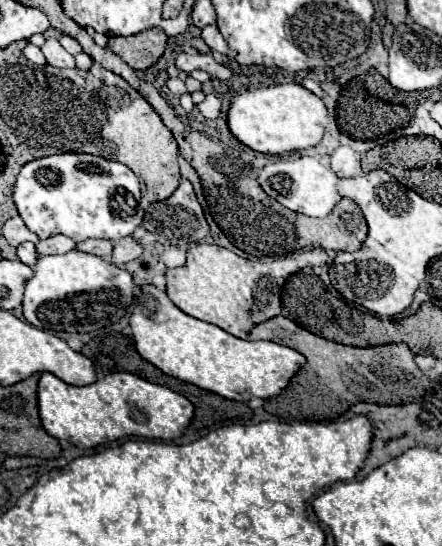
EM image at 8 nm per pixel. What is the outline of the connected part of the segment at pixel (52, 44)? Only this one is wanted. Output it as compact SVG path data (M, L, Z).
M48 39L42 45L42 53L46 57L46 63L52 67L74 67L74 57L56 39Z

